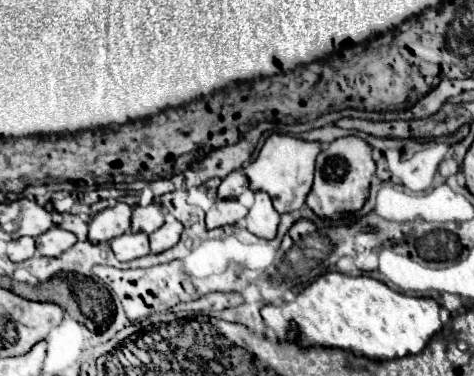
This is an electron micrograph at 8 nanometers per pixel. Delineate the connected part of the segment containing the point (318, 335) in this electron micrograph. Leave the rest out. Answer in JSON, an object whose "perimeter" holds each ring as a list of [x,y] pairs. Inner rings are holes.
{"perimeter":[[[326,272],[318,276],[296,294],[296,300],[286,302],[286,326],[290,320],[298,324],[302,332],[300,342],[304,346],[318,344],[318,346],[352,350],[358,356],[368,356],[374,360],[392,360],[392,358],[402,358],[408,354],[418,354],[424,350],[430,338],[442,330],[440,306],[434,298],[406,296],[370,276],[364,276],[364,274],[346,276],[342,272]]]}

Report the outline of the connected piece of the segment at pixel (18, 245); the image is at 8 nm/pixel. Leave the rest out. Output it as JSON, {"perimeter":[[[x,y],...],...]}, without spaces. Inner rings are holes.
{"perimeter":[[[18,238],[18,240],[10,240],[8,242],[8,258],[12,262],[22,262],[22,260],[28,260],[36,254],[36,244],[34,244],[34,238]]]}

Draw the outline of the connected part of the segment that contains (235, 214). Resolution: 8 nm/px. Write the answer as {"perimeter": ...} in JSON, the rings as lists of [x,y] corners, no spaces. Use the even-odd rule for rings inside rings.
{"perimeter":[[[218,198],[214,206],[206,212],[206,226],[216,228],[224,224],[236,224],[248,214],[248,208],[234,198]]]}

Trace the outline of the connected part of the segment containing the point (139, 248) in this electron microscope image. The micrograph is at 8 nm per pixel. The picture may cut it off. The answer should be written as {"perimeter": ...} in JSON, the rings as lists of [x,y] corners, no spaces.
{"perimeter":[[[132,230],[124,232],[120,238],[112,238],[110,246],[120,262],[128,262],[128,260],[150,254],[148,234],[132,234]]]}

